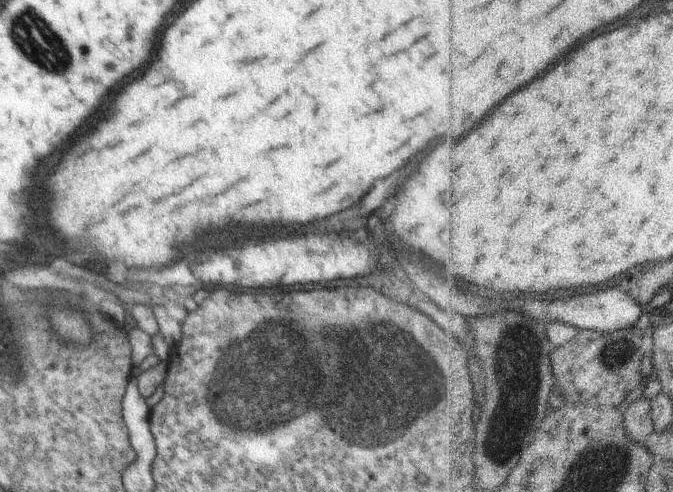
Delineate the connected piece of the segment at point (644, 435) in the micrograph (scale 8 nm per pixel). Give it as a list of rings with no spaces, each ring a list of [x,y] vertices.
[[[642,396],[640,400],[632,402],[626,410],[625,427],[630,437],[646,447],[652,432],[654,432],[652,401],[648,401]]]

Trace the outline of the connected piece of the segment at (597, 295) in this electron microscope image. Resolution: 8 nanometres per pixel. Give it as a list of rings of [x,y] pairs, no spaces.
[[[616,282],[612,286],[595,288],[588,296],[576,296],[576,298],[570,298],[570,300],[558,300],[558,302],[548,304],[545,312],[546,318],[543,321],[563,322],[582,330],[611,333],[620,329],[634,328],[642,314],[644,312],[639,301],[634,302],[628,296],[628,291],[622,292],[618,287],[618,282]]]

